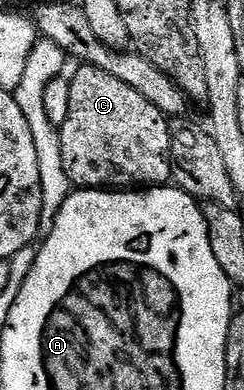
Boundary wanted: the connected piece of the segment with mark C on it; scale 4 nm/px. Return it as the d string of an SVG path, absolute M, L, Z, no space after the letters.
M81 65L77 74L69 77L71 104L67 110L67 123L59 127L63 171L67 171L70 186L77 189L109 189L110 187L161 187L172 178L169 162L171 151L171 121L135 87L115 79L107 71L94 65Z

